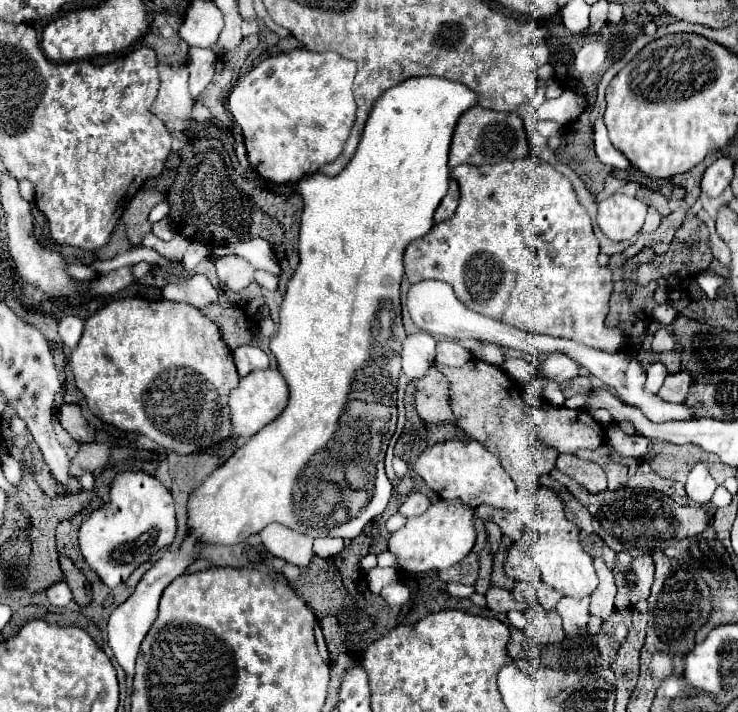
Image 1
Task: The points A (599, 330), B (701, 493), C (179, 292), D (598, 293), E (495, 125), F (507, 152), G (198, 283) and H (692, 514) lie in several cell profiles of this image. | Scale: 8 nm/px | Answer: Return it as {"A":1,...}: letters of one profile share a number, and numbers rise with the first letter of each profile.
{"A":1,"B":2,"C":3,"D":1,"E":4,"F":4,"G":3,"H":5}

